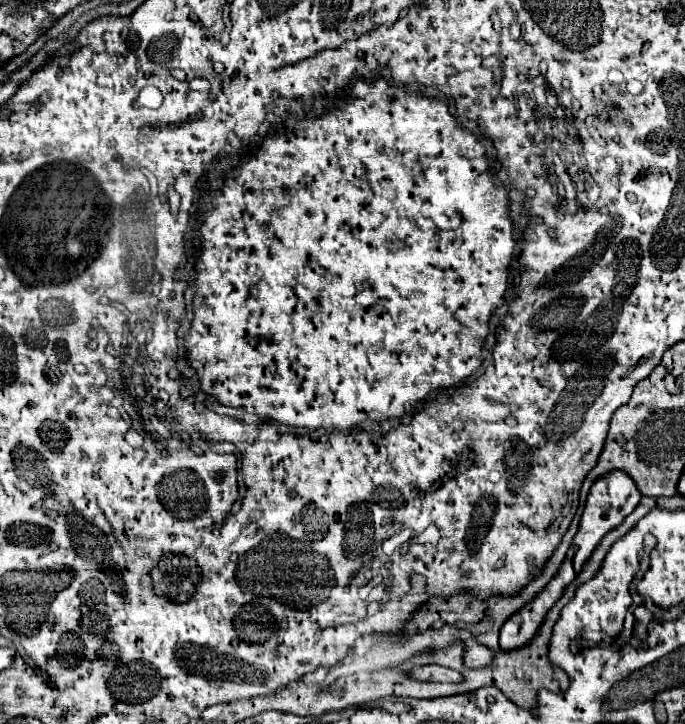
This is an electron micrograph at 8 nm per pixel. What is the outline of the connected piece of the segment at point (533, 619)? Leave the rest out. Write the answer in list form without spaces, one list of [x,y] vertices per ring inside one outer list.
[[[540,592],[528,606],[524,606],[520,612],[516,612],[500,630],[500,648],[504,652],[510,650],[518,650],[522,646],[528,646],[532,642],[532,638],[536,636],[536,632],[540,630],[546,612],[550,610],[550,606],[560,598],[560,592],[556,592],[558,596],[548,598],[546,602],[546,592]]]

